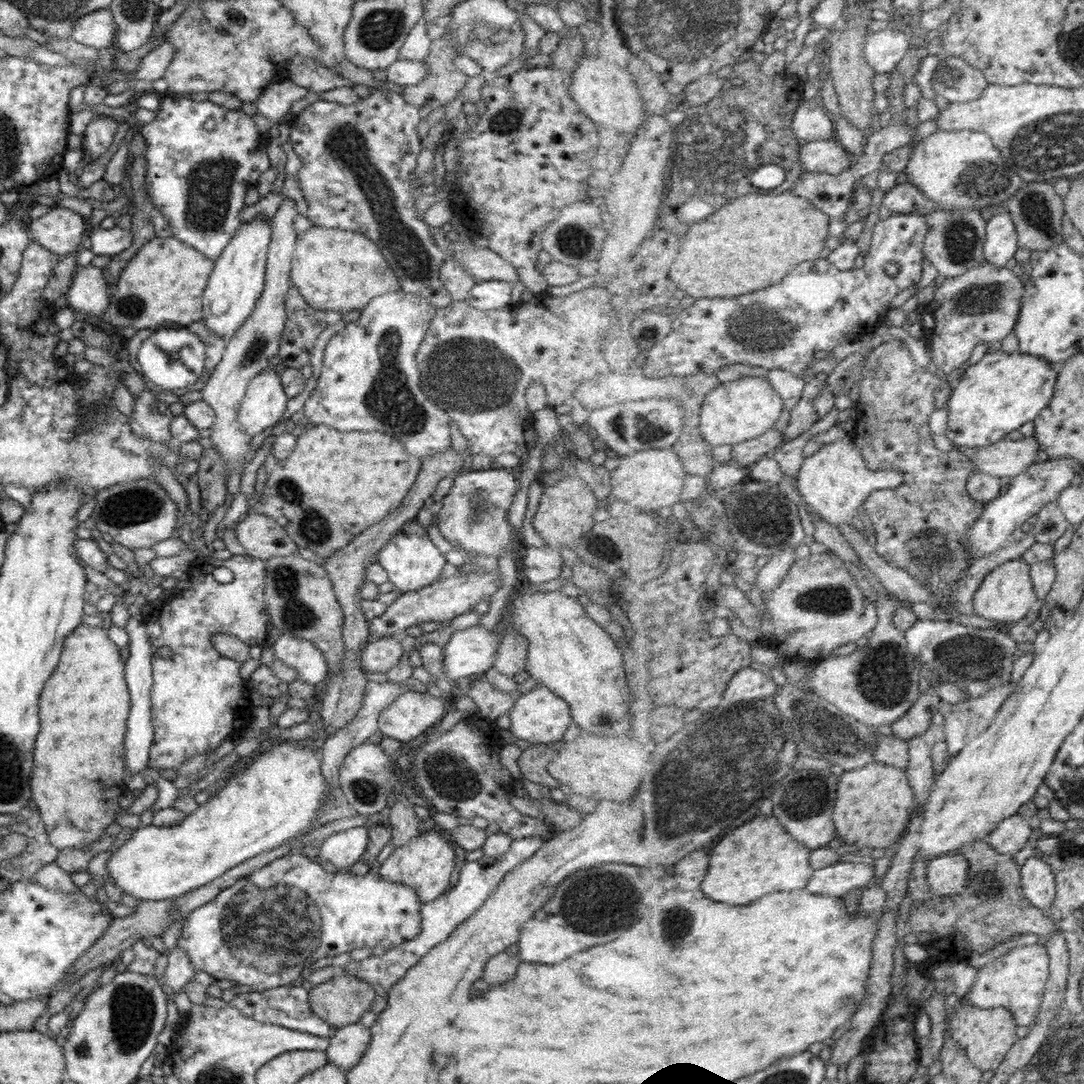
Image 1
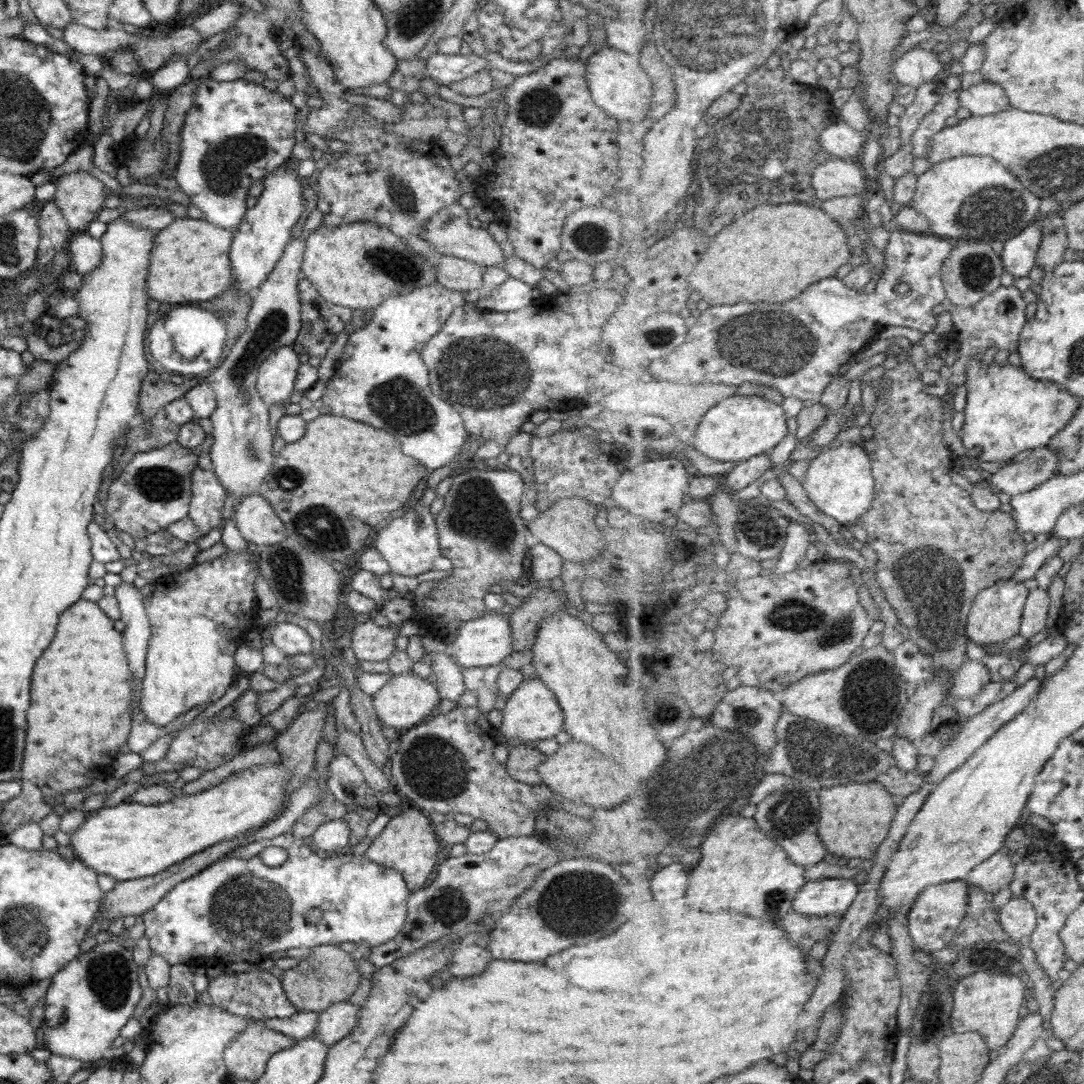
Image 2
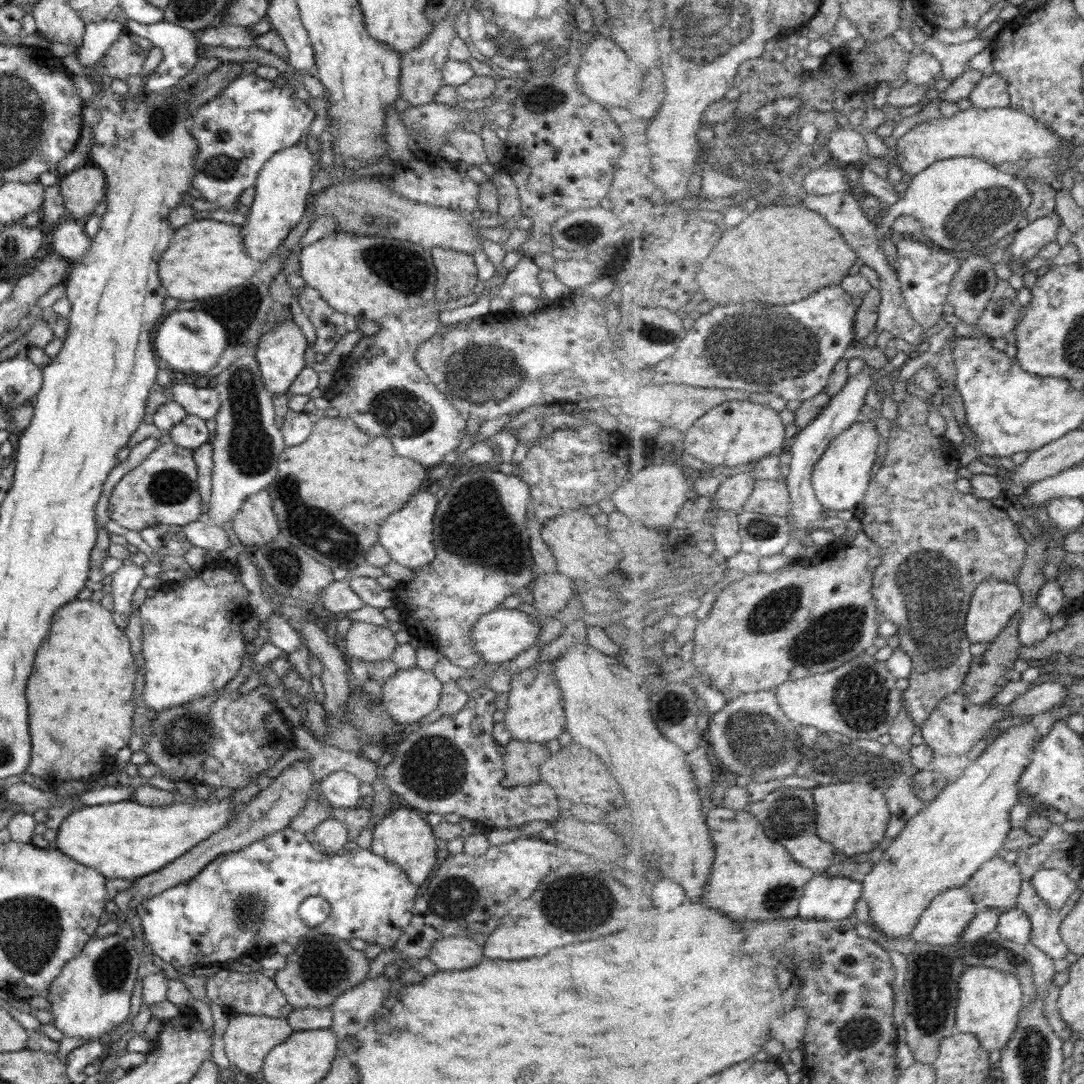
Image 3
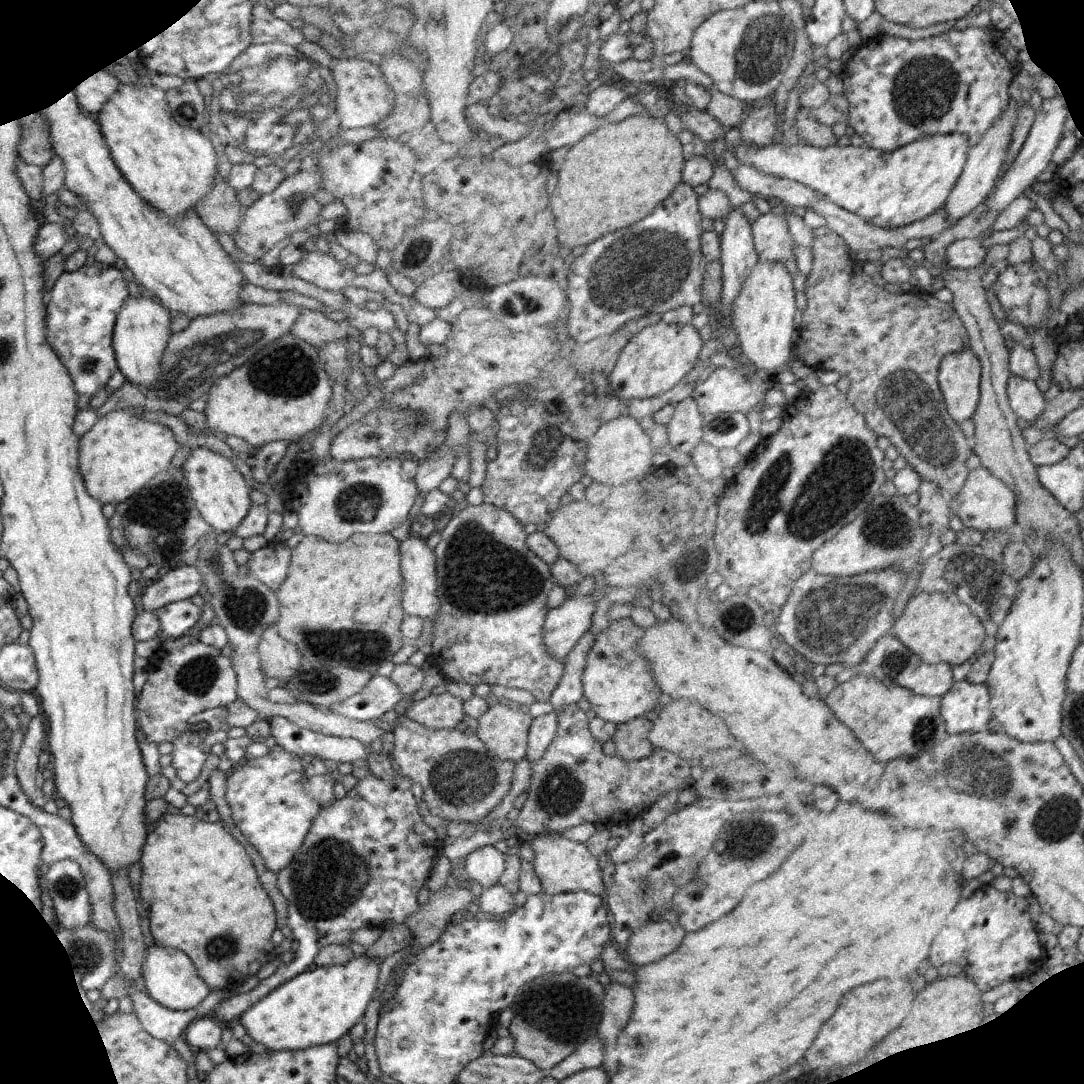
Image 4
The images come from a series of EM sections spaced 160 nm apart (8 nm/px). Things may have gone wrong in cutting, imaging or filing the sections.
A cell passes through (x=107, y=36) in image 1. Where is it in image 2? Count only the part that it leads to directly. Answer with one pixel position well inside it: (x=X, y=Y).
(x=127, y=8)

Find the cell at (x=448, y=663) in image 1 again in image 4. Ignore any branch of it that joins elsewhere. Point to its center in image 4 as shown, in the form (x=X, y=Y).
(x=566, y=624)

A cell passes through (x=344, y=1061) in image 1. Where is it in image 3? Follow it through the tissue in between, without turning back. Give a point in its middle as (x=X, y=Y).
(x=351, y=1010)

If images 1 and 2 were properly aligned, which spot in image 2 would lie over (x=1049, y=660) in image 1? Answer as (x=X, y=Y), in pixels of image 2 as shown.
(x=1042, y=687)

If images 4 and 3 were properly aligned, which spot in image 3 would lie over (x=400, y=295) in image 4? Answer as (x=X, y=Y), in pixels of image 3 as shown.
(x=538, y=257)

